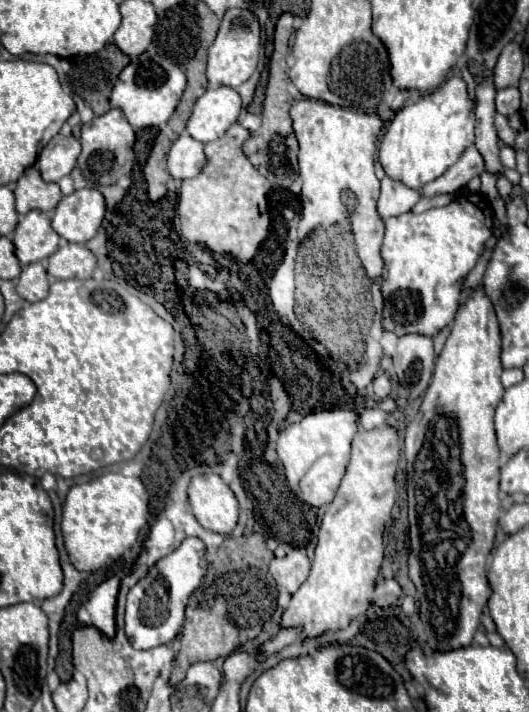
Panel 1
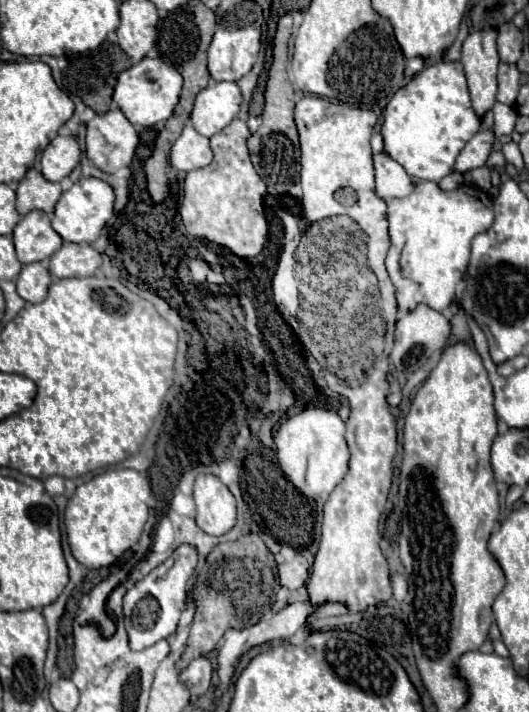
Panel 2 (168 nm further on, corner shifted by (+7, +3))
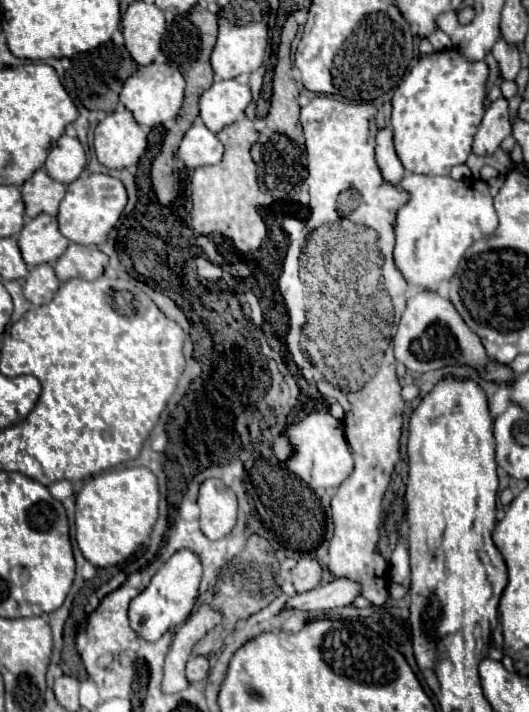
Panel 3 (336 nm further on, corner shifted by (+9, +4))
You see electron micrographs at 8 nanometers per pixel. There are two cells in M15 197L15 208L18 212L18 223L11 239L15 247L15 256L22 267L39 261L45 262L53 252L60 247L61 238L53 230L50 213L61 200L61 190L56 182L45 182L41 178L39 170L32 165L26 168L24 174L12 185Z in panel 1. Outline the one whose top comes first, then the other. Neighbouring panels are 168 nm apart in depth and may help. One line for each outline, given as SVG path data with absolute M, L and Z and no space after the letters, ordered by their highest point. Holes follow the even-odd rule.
M32 165L12 185L15 197L15 208L18 215L25 215L31 210L41 210L48 214L61 200L61 190L56 182L45 182L39 170Z
M36 209L18 217L11 239L15 256L22 267L45 262L60 247L61 241L59 234L52 228L50 215Z

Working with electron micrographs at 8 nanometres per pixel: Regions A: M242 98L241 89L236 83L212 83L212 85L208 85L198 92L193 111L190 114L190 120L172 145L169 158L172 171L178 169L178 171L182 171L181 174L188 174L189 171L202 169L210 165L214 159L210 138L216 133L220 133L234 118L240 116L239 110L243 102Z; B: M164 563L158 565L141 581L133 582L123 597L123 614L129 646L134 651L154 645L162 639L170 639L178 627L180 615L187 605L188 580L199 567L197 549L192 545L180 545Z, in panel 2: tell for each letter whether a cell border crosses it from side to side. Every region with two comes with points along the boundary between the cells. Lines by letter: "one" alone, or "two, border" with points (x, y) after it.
A: two, border (189, 122), (201, 134), (209, 138)
B: one

